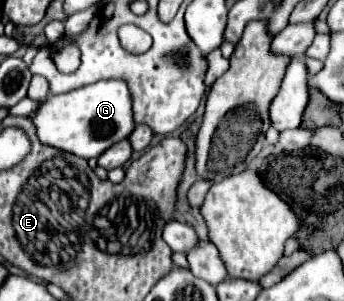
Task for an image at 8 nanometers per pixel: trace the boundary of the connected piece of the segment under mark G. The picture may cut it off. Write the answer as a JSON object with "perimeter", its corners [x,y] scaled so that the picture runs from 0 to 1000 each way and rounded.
{"perimeter":[[[305,262],[183,316],[154,316],[148,329],[125,336],[96,402],[125,475],[160,482],[166,495],[247,528],[288,522],[340,468],[369,462],[392,429],[375,282],[352,262]]]}

